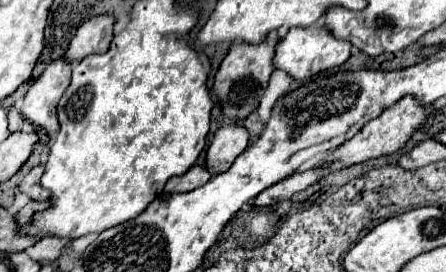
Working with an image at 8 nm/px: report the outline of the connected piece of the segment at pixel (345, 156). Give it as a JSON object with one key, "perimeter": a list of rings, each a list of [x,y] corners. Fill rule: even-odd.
{"perimeter":[[[405,96],[401,98],[401,102],[397,102],[395,106],[387,108],[379,118],[367,122],[353,138],[349,138],[347,142],[343,142],[333,154],[329,154],[319,166],[331,166],[331,170],[341,168],[341,166],[353,166],[359,162],[365,162],[369,158],[379,158],[391,152],[397,152],[399,148],[403,148],[407,144],[407,140],[413,136],[413,132],[427,120],[429,112],[427,106],[421,106],[413,96]]]}

